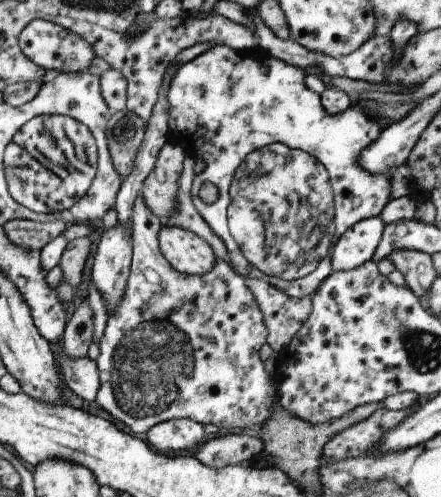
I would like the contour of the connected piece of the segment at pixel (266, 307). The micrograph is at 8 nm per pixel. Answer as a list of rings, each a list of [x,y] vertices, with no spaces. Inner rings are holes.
[[[245,278],[245,283],[263,314],[267,332],[265,343],[274,352],[282,351],[306,322],[311,311],[311,295],[289,297],[275,286],[258,279]]]

